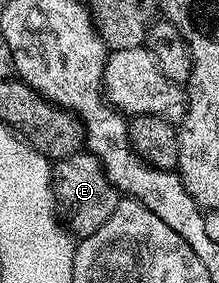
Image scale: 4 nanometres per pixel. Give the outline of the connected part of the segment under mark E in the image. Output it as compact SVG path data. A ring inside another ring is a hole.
M81 151L61 161L51 162L52 191L56 195L56 204L62 210L62 221L70 230L73 238L83 239L94 235L118 207L122 195L106 179L102 163L93 153Z

